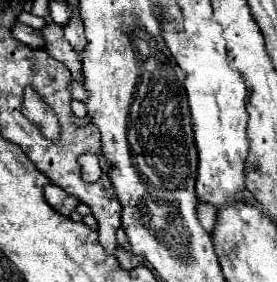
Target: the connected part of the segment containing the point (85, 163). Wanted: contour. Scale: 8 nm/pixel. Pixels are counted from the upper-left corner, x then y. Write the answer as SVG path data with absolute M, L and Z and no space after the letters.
M82 155L78 158L81 174L85 181L95 183L101 177L102 169L95 155Z

